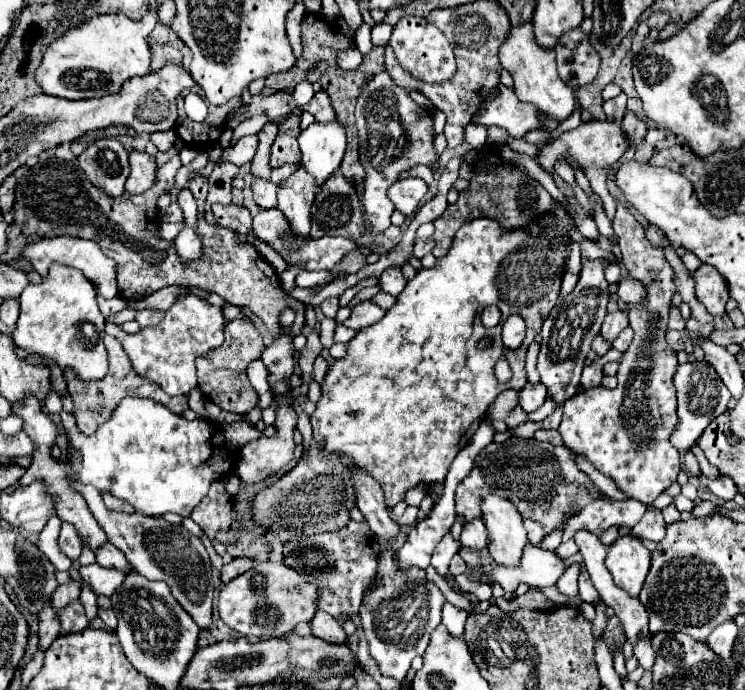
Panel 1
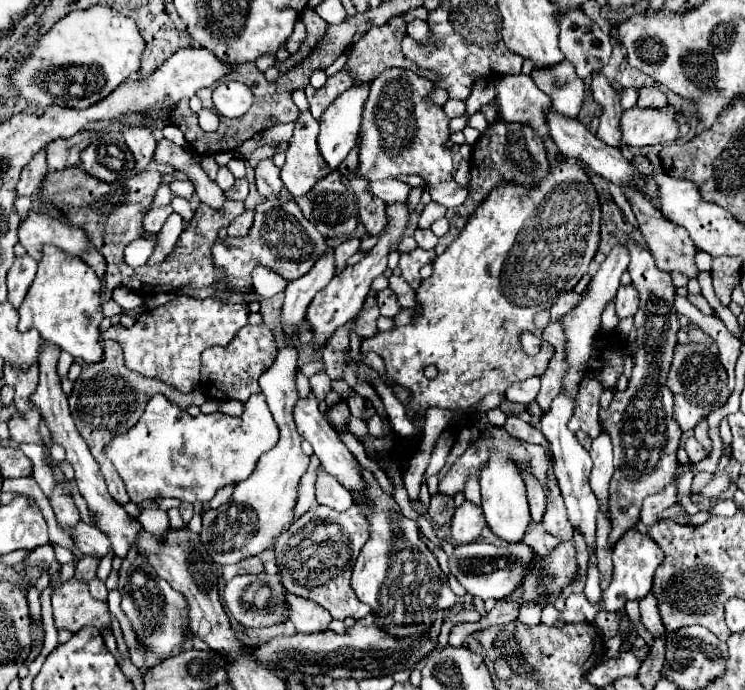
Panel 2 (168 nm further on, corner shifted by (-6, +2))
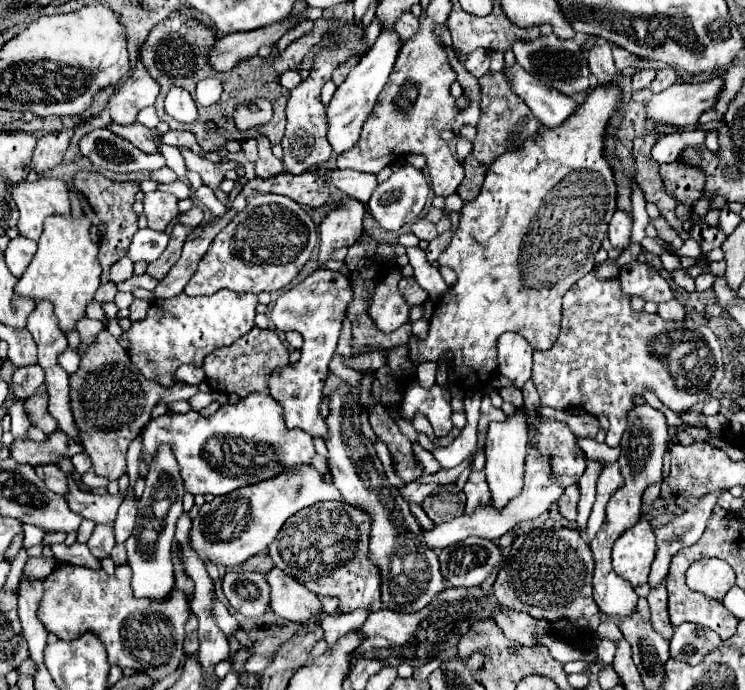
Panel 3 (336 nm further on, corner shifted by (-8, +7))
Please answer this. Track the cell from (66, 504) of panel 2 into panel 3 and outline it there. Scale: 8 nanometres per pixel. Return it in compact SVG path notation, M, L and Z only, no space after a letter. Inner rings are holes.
M39 464L35 468L35 472L45 482L45 486L49 490L59 492L59 494L65 496L65 492L67 492L67 476L59 470L59 466L55 466L55 464Z

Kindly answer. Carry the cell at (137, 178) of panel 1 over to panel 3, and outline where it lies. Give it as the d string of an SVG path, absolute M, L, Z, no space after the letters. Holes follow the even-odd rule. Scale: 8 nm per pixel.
M137 56L137 66L131 76L111 94L109 112L117 124L133 124L137 112L145 106L153 106L159 94L159 84L149 76L141 58Z

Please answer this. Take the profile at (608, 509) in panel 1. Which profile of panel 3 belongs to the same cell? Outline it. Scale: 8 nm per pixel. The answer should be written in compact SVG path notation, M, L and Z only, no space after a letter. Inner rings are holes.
M593 272L583 276L563 296L563 320L555 344L549 350L533 352L533 382L539 390L541 404L555 410L583 408L593 416L605 416L611 424L605 440L609 446L619 446L619 440L627 430L627 414L635 408L635 396L641 396L645 390L653 390L667 408L681 414L697 402L709 400L721 378L721 346L717 336L707 326L701 326L691 318L681 322L665 322L659 314L649 314L645 310L635 312L631 308L631 296L621 290L617 276L599 280Z

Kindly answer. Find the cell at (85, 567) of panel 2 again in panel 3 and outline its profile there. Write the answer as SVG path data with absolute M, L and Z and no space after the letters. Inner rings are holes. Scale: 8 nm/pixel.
M97 524L89 542L87 542L91 554L99 560L111 554L111 548L115 546L115 530L113 524Z

